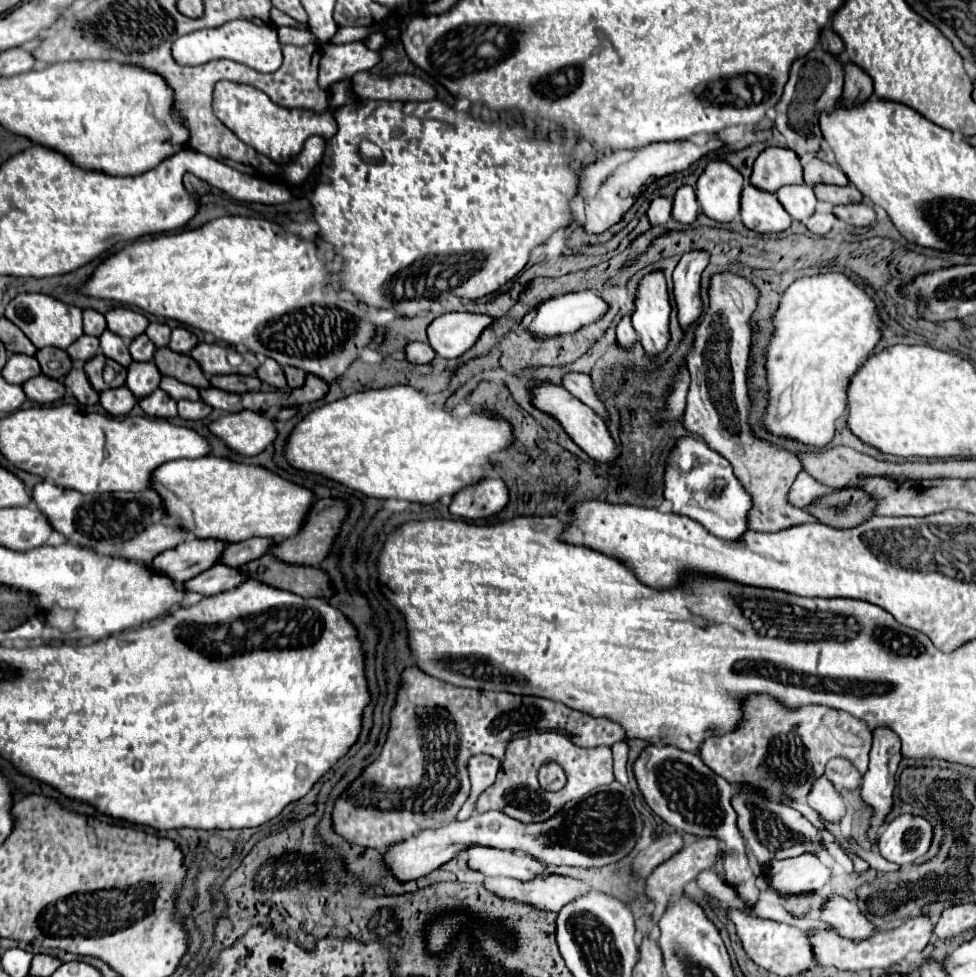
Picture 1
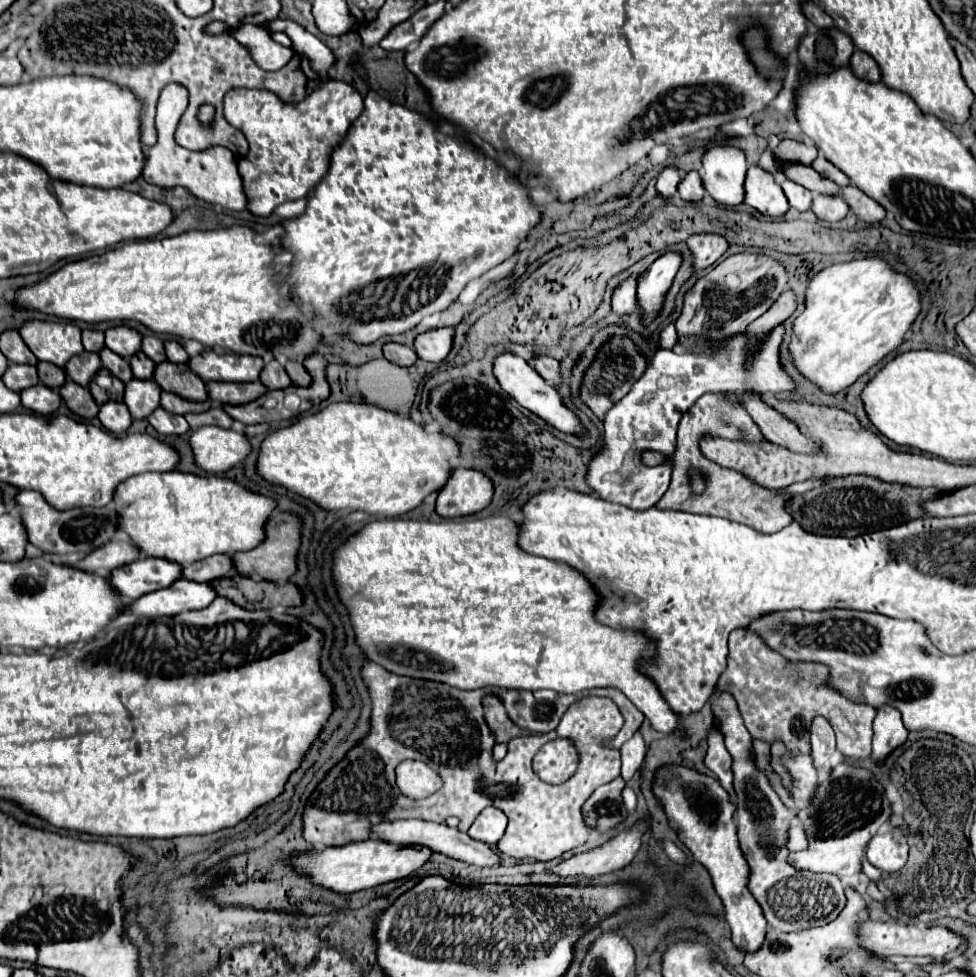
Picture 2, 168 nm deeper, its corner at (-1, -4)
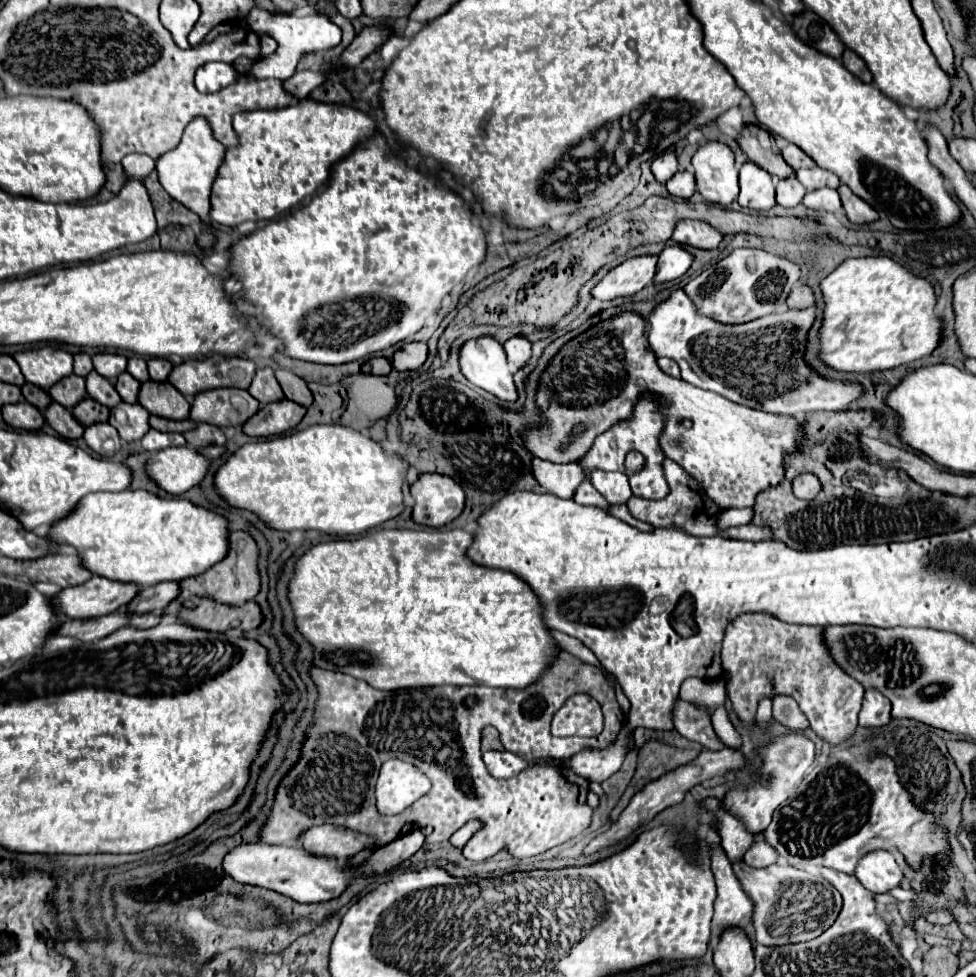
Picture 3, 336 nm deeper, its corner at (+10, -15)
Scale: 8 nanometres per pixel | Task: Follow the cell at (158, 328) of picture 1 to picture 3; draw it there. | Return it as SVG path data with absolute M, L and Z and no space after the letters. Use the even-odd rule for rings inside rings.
M131 358L129 366L127 366L127 372L135 380L139 380L139 382L145 382L149 378L149 374L147 374L147 362L143 358Z

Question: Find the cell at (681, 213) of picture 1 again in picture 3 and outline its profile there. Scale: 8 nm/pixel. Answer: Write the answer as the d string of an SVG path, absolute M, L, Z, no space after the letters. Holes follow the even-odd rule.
M675 172L669 182L667 182L667 190L669 194L677 196L677 198L691 198L695 192L695 176L691 172Z

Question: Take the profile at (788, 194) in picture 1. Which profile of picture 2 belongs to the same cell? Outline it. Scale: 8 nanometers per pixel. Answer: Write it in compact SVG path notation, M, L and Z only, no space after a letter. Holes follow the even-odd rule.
M784 179L784 181L782 181L782 189L784 189L784 195L788 197L790 207L794 207L794 209L798 209L798 211L808 211L808 209L812 207L814 195L808 193L808 189L804 189L802 185L796 185L794 181Z

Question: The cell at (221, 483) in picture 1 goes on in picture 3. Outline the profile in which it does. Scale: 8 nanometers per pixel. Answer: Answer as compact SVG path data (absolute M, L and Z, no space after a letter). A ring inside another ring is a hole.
M123 490L123 492L95 492L81 498L77 508L73 508L65 518L53 522L47 532L49 540L57 544L67 544L77 550L81 564L97 576L131 582L137 586L151 586L159 582L185 580L199 576L227 554L227 520L211 510L193 506L187 500L165 500L145 490Z

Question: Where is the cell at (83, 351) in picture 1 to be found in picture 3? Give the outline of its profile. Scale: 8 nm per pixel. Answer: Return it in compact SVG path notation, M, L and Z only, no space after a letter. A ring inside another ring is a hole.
M71 374L65 380L59 380L53 388L49 388L49 396L67 410L71 410L85 398L85 378Z

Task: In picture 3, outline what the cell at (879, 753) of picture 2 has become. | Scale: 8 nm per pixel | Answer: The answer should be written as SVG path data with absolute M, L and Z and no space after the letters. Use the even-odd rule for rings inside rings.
M869 688L863 696L863 706L859 712L861 726L883 726L891 718L891 704L889 698L883 696L879 690Z

